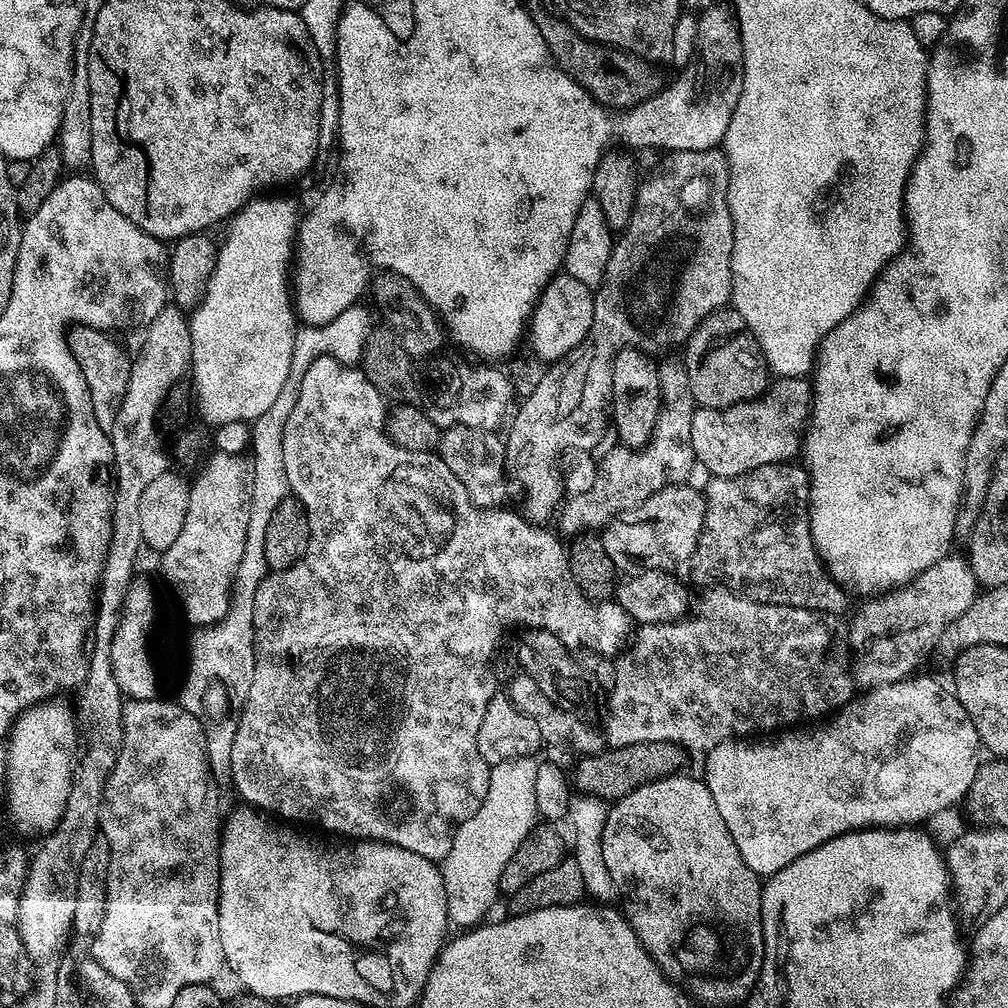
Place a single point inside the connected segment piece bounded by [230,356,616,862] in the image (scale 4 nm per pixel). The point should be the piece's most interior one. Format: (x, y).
(370, 681)

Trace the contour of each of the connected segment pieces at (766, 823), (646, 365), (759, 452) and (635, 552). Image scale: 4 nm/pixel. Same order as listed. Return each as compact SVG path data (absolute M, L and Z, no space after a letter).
M919 676L865 691L861 695L864 696L861 700L859 698L849 700L843 708L815 726L796 726L791 730L769 735L767 738L733 738L714 746L712 751L703 757L702 779L708 785L710 794L714 794L714 806L718 806L718 814L722 814L722 822L726 822L726 830L730 830L730 838L734 838L734 846L738 846L738 854L742 854L746 866L750 866L750 870L754 870L757 876L761 878L772 876L790 862L794 862L794 858L802 858L802 854L847 832L859 832L866 828L920 826L923 825L923 820L946 811L951 804L959 805L965 799L982 763L980 736L976 733L974 722L960 705L960 699L955 691L948 689L947 692L938 681L931 680L928 676Z
M622 348L612 363L610 420L621 445L643 448L652 436L660 413L660 370L657 361L641 348Z
M782 376L773 379L768 385L768 389L758 398L747 400L741 404L735 404L729 408L702 408L697 407L694 414L694 422L690 422L690 442L694 446L694 454L696 455L699 467L704 467L708 471L709 477L713 476L741 476L750 470L758 470L758 466L766 466L767 464L782 464L793 459L792 456L801 449L802 433L808 423L810 411L812 409L812 386L807 379L799 376Z
M688 482L667 484L662 490L650 494L650 498L646 498L646 502L642 502L625 512L619 512L613 520L609 520L604 525L599 533L600 541L606 554L610 554L617 570L624 574L645 568L672 572L679 564L687 565L691 561L692 551L696 549L700 532L704 528L704 498L697 489L695 492L690 485L691 483Z

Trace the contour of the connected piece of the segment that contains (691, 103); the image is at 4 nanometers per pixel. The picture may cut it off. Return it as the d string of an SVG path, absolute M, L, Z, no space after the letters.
M713 6L699 13L696 21L696 54L691 65L692 80L688 74L680 74L672 85L661 87L655 96L646 102L627 109L624 120L624 132L632 144L641 144L644 148L664 148L665 153L685 152L686 150L706 150L723 145L724 135L730 126L730 118L738 106L744 81L744 47L740 37L740 24L733 9L725 6Z

